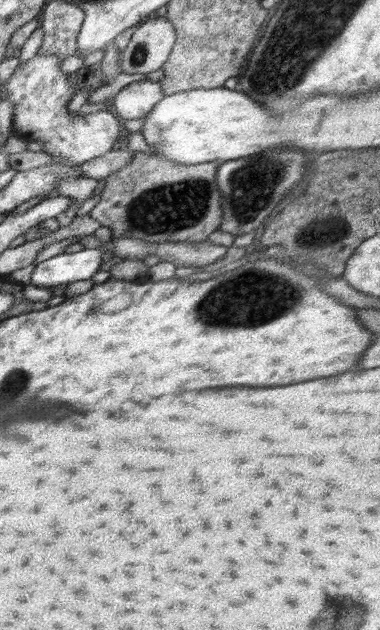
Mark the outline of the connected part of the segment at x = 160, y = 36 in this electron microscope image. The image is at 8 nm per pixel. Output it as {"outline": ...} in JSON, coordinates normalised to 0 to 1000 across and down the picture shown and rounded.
{"outline":[[[437,27],[374,32],[318,87],[316,108],[345,119],[413,113],[450,84],[461,63],[461,44]]]}

